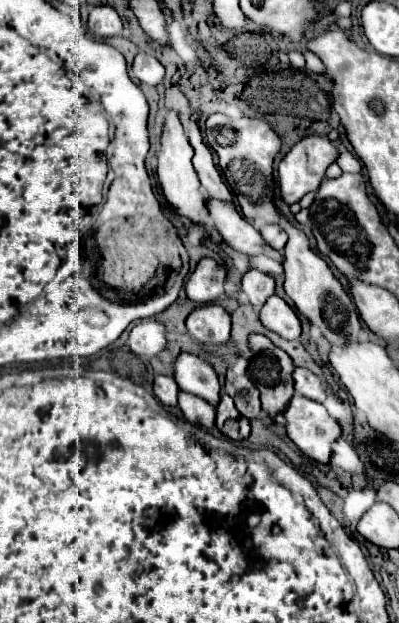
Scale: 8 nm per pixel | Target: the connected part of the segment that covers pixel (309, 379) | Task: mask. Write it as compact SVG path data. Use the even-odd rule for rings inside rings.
M296 368L294 370L294 388L296 388L296 392L300 392L306 398L312 398L316 402L324 402L326 400L326 392L324 392L322 382L308 368Z

